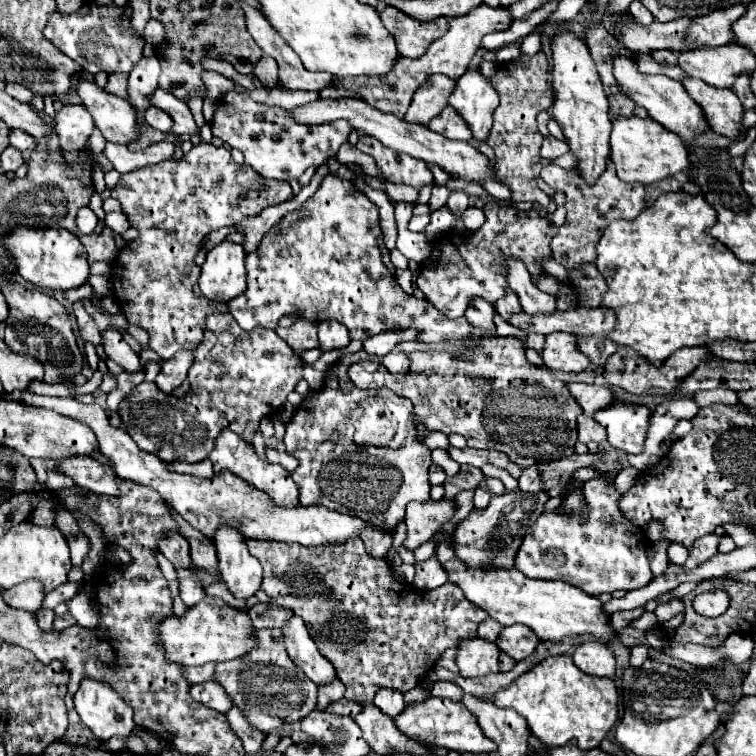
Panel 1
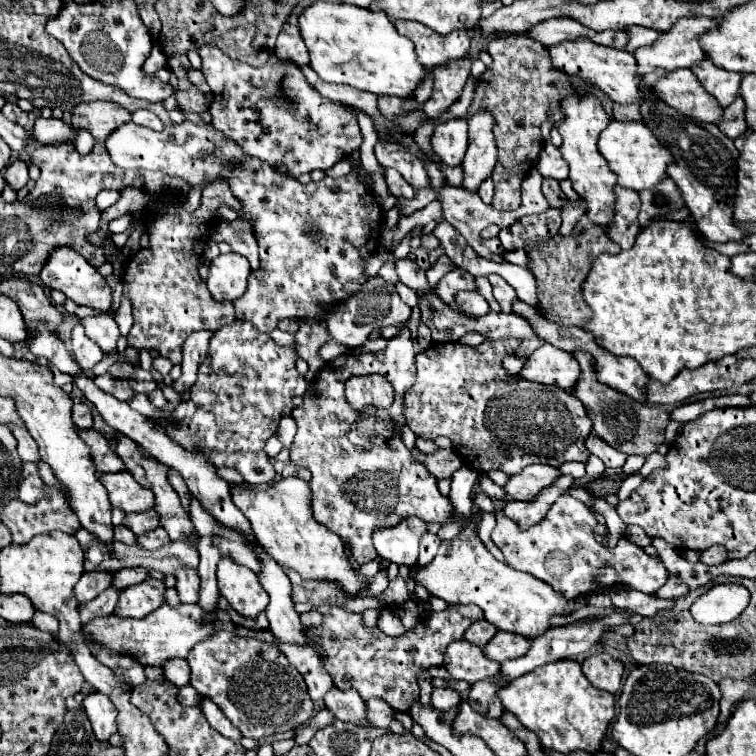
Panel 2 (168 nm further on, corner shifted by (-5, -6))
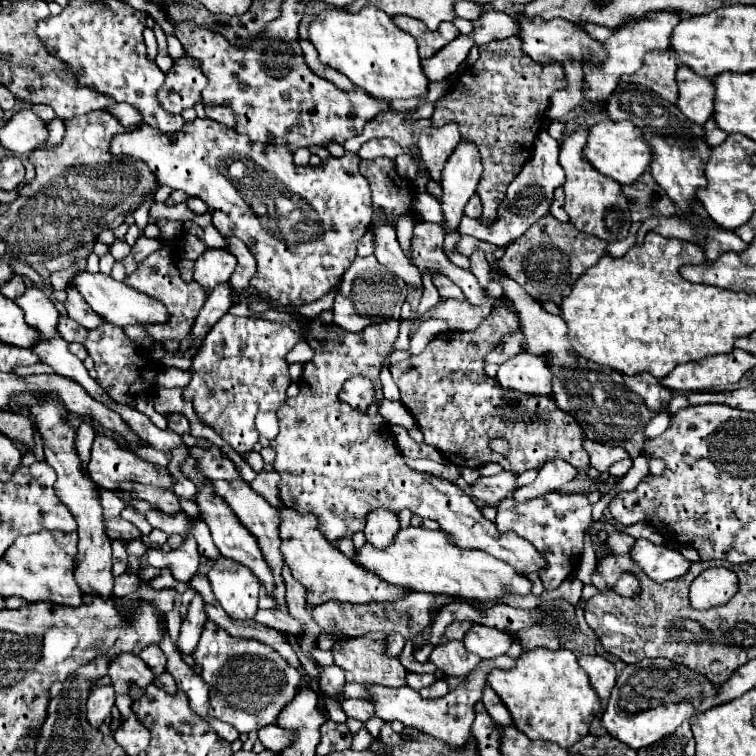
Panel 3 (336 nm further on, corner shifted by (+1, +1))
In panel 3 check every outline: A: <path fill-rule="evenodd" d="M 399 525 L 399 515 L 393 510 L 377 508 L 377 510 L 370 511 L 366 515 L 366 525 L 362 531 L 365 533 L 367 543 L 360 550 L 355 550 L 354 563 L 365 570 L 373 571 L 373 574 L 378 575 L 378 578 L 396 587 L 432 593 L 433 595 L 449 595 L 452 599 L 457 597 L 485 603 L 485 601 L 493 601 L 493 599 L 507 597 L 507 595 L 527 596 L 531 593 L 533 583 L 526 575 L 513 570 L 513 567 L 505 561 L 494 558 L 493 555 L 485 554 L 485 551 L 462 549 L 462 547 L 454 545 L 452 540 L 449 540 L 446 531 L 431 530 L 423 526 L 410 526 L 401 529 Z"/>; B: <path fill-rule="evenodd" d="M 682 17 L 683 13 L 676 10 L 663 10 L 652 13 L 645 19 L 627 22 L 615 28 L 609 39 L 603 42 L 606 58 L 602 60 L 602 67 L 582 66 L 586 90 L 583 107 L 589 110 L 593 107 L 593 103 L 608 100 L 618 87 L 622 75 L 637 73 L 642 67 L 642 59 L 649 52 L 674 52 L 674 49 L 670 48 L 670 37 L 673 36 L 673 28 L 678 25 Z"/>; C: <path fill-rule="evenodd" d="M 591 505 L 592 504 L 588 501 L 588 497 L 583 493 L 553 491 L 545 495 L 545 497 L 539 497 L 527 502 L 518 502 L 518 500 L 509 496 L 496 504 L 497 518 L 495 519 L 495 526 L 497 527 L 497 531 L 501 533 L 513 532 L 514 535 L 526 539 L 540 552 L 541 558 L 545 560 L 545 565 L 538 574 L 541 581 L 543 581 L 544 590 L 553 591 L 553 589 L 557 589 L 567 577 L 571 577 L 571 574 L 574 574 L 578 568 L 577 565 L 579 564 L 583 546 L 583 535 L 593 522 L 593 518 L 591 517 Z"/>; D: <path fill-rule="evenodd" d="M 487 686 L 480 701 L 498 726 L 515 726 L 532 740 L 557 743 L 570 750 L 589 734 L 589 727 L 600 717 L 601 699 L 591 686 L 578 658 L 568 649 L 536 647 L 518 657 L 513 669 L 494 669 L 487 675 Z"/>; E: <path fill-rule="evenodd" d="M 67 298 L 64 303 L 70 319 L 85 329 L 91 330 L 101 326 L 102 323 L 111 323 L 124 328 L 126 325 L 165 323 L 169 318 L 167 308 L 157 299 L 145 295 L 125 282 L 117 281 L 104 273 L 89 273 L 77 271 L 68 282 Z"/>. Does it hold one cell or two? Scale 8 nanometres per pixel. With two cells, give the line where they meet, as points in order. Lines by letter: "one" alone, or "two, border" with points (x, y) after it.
A: two, border (401, 529), (397, 532), (393, 541), (386, 547), (376, 547), (367, 542)
B: one
C: one
D: two, border (488, 683), (488, 686), (508, 710), (514, 725)
E: two, border (68, 286), (72, 286), (106, 321)

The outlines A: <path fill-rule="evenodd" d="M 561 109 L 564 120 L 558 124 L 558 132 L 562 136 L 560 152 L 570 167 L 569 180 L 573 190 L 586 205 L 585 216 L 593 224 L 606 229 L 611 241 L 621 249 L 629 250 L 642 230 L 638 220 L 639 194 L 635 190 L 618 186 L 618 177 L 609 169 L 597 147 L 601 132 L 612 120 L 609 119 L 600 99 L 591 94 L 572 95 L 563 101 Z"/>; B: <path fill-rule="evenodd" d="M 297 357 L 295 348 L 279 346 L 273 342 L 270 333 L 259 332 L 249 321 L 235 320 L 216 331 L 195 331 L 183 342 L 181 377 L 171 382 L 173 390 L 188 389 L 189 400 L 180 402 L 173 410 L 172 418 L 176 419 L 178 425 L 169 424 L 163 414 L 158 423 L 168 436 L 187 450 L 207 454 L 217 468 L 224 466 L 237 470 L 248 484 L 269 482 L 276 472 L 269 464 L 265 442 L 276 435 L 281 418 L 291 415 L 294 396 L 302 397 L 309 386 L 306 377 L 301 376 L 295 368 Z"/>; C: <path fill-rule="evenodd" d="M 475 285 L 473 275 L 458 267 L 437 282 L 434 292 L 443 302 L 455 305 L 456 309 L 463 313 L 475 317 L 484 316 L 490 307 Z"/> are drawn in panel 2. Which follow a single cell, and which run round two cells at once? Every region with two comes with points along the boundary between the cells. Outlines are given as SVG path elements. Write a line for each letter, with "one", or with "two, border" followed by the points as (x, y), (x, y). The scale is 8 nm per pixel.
A: two, border (617, 186), (613, 189), (616, 196), (614, 215), (606, 229)
B: two, border (214, 331), (208, 343), (207, 354), (199, 364), (193, 383), (187, 388)
C: two, border (476, 291), (459, 291), (454, 296), (454, 304)

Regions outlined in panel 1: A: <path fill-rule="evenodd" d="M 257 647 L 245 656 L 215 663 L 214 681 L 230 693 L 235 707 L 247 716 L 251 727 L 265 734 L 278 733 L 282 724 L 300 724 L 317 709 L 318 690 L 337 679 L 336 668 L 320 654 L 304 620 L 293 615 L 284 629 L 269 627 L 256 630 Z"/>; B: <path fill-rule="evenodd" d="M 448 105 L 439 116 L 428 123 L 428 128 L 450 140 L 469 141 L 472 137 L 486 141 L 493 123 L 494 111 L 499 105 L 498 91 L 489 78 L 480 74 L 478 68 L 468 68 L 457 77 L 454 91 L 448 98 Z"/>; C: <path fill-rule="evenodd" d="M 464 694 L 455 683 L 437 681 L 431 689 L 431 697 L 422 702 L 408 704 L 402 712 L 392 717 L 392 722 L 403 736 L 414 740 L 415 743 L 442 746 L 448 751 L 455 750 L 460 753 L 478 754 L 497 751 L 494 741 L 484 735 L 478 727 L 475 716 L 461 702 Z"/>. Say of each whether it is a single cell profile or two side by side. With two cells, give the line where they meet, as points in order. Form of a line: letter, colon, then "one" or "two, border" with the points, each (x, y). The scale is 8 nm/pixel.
A: two, border (282, 629), (281, 632), (289, 658), (318, 689)
B: two, border (449, 106), (451, 105), (459, 113), (473, 136)
C: two, border (431, 696), (448, 697), (460, 701)

